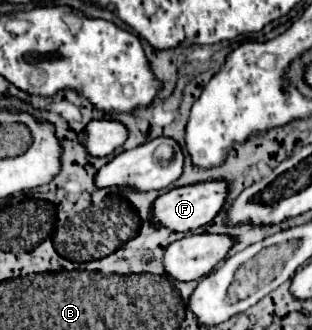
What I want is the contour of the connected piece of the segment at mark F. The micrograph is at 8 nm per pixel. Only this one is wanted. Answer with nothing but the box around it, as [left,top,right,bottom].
[150,182,226,234]

